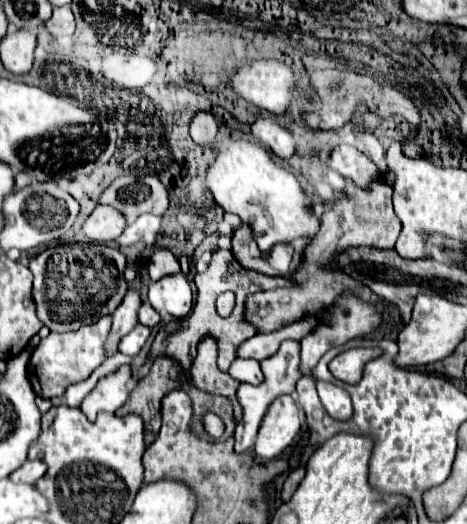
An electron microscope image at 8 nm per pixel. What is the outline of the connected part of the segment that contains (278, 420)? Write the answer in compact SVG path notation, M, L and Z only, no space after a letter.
M279 395L267 409L257 441L255 441L255 455L261 461L275 459L299 433L303 425L303 415L291 395Z

